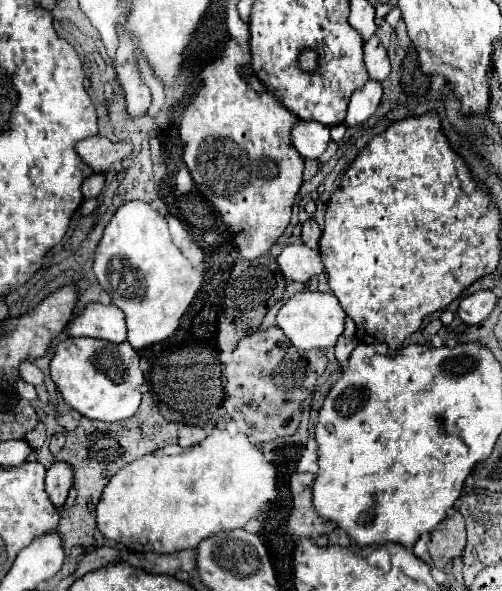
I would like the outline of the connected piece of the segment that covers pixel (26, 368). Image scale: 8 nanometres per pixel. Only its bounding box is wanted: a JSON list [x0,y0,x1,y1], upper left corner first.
[19,360,43,386]

